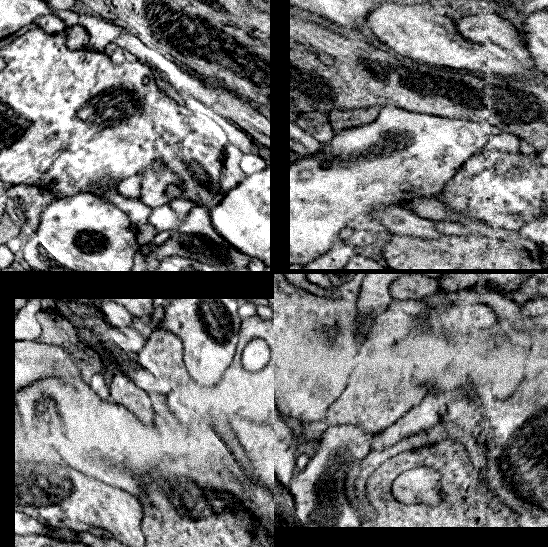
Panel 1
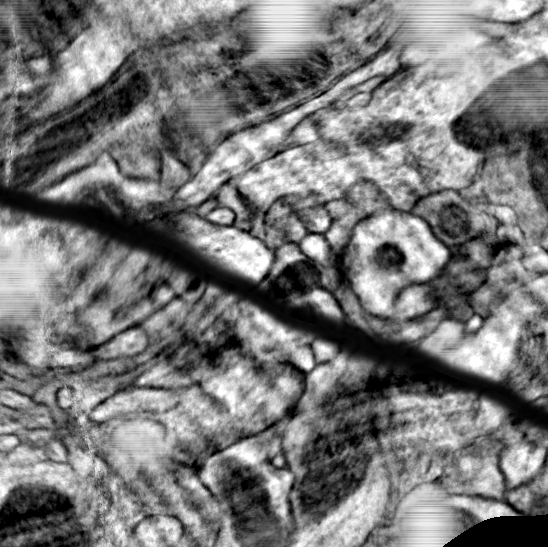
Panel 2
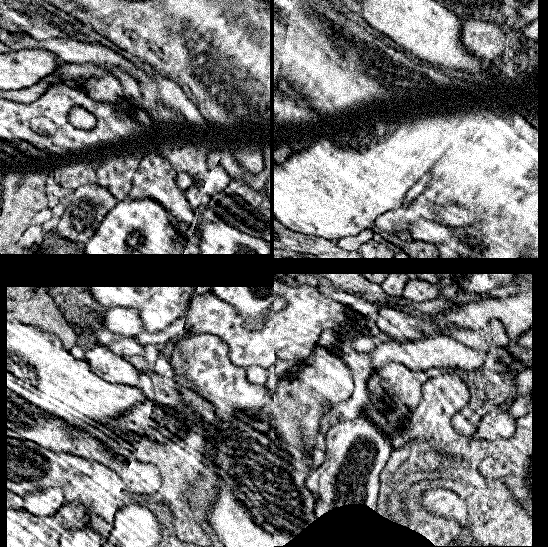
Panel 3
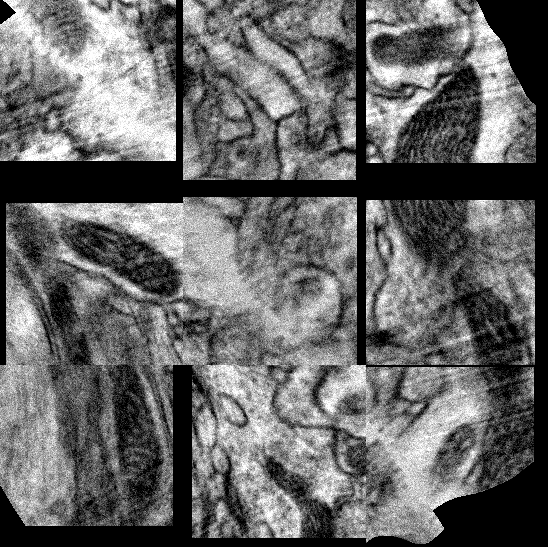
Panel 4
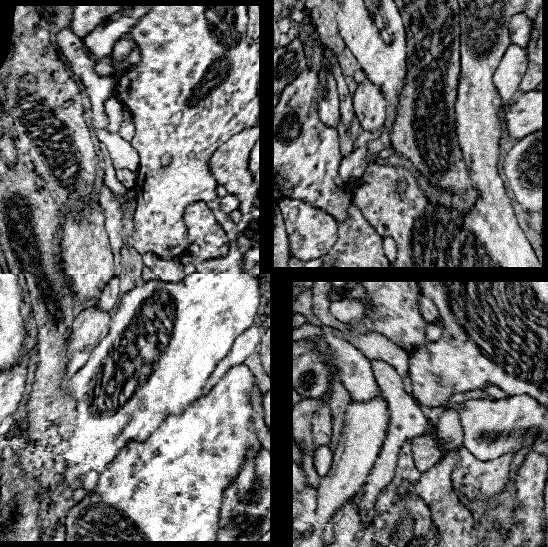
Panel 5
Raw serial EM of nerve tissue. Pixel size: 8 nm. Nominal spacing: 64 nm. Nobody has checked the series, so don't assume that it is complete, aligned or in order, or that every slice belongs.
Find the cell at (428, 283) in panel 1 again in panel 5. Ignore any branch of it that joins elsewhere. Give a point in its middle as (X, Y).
(323, 425)

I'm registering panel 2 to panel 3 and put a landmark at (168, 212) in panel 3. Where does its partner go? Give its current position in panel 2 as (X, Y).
(350, 234)

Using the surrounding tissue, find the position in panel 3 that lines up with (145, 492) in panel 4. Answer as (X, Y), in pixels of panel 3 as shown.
(177, 27)

